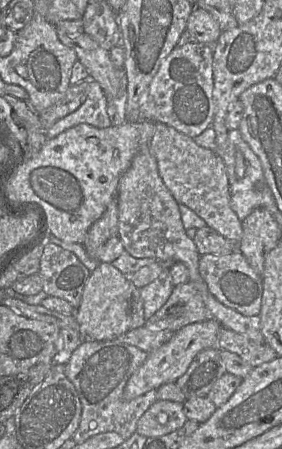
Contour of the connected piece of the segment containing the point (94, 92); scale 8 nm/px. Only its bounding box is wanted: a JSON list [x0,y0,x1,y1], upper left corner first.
[47,78,112,139]

